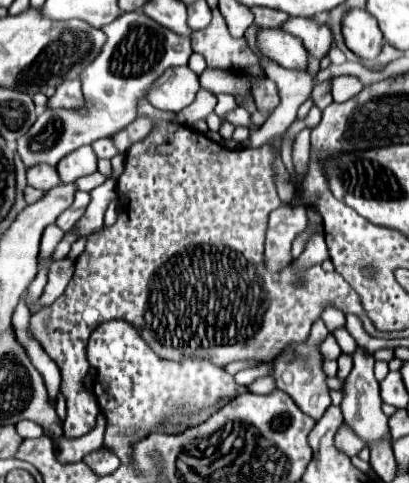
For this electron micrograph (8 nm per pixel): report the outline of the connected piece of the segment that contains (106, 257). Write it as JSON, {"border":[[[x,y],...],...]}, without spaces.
{"border":[[[177,121],[173,123],[153,123],[151,133],[139,141],[133,143],[129,147],[129,151],[125,153],[125,169],[123,175],[117,179],[117,193],[119,195],[119,219],[113,227],[103,227],[99,233],[93,233],[87,243],[85,243],[85,251],[77,257],[75,261],[75,273],[65,289],[65,293],[49,307],[41,309],[37,315],[31,317],[29,321],[29,333],[41,343],[43,351],[59,365],[61,369],[62,382],[60,393],[65,397],[67,421],[63,423],[63,435],[67,439],[75,439],[81,435],[87,435],[93,427],[95,427],[95,419],[99,413],[99,405],[93,393],[87,393],[83,388],[83,377],[89,371],[89,363],[85,357],[85,347],[87,347],[87,339],[91,335],[91,331],[101,325],[103,321],[109,319],[123,319],[127,323],[131,323],[135,329],[141,329],[141,337],[145,339],[145,343],[163,359],[173,359],[173,361],[181,361],[185,357],[199,357],[205,359],[217,367],[225,367],[231,361],[243,361],[243,359],[263,359],[269,361],[273,359],[279,351],[283,351],[285,345],[289,345],[291,341],[303,341],[309,335],[311,325],[321,317],[323,307],[327,307],[327,303],[335,303],[335,307],[339,307],[339,311],[343,313],[357,313],[361,315],[361,303],[357,293],[347,285],[347,281],[336,271],[326,272],[322,266],[315,265],[307,271],[303,271],[303,279],[301,273],[295,271],[291,265],[287,265],[283,271],[279,273],[271,273],[265,267],[265,255],[263,255],[263,243],[265,243],[265,231],[267,231],[267,217],[273,211],[273,207],[279,207],[281,201],[277,197],[275,191],[275,181],[273,181],[273,169],[271,169],[271,161],[273,161],[273,153],[267,145],[259,147],[259,149],[227,149],[223,145],[217,145],[215,141],[211,141],[209,137],[205,137],[203,133],[197,133]]]}

